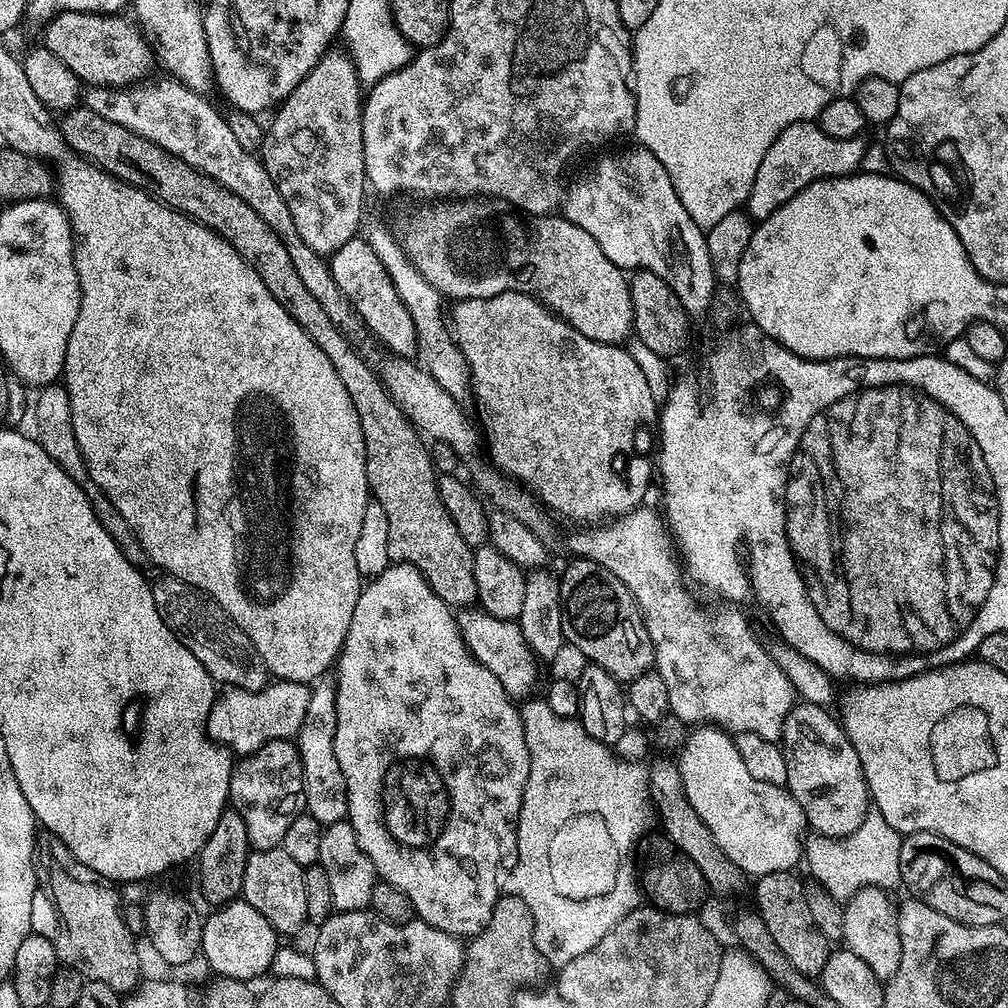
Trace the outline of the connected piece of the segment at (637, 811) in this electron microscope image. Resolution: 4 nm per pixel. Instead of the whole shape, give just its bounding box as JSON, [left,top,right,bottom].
[506,698,650,966]

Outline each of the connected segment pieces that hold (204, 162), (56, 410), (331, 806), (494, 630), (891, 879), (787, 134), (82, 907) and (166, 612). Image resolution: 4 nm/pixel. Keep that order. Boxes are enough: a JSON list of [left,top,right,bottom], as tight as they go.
[[82,79,366,342],[30,382,150,570],[294,678,348,826],[455,606,538,697],[802,811,902,902],[746,120,866,222],[38,834,142,992],[151,574,270,692]]

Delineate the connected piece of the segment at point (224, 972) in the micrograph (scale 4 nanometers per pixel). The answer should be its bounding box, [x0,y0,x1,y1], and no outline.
[200,898,278,982]

